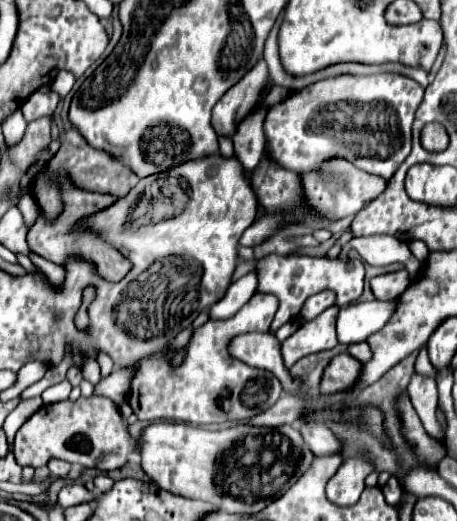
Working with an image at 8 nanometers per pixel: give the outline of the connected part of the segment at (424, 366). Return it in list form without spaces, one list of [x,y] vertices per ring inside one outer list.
[[[427,346],[419,350],[417,362],[415,362],[415,370],[421,372],[423,376],[433,376],[433,378],[435,378],[435,374],[433,374],[435,370],[433,370],[433,366],[431,366],[431,362],[429,362],[429,356],[427,356]]]

